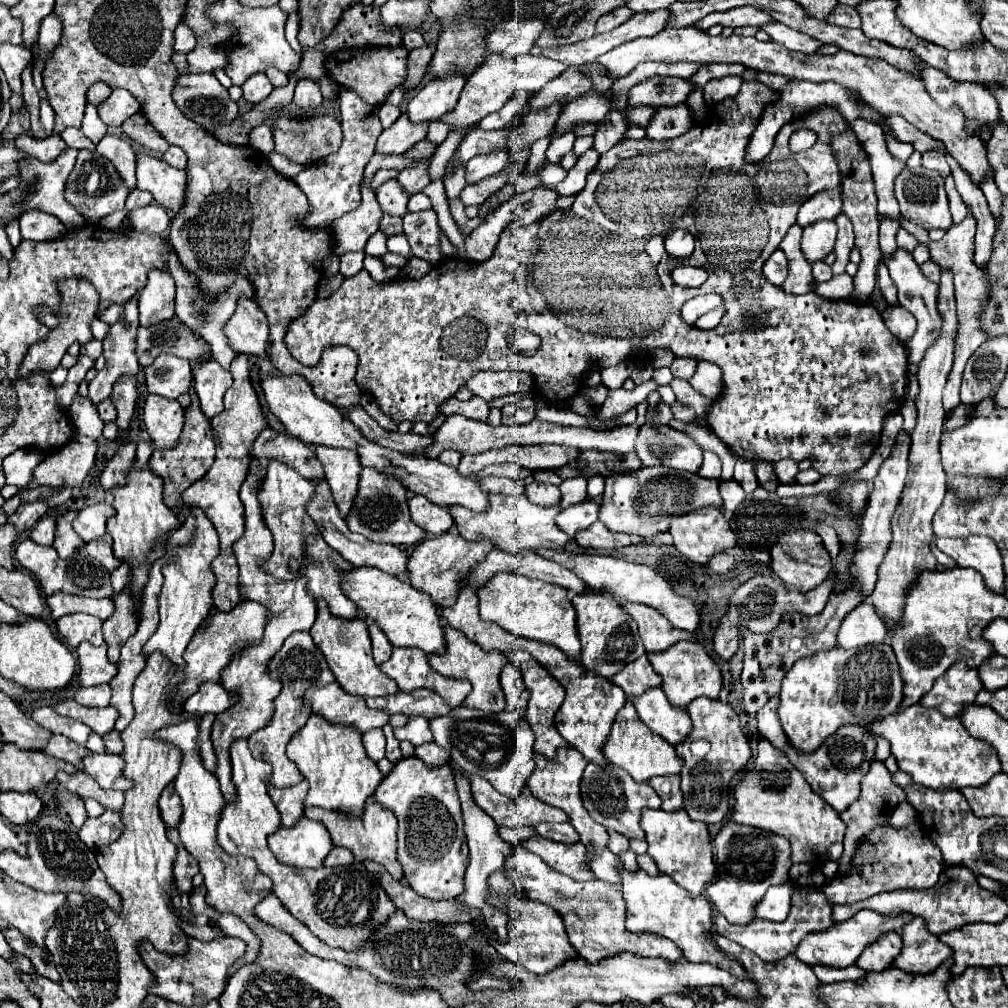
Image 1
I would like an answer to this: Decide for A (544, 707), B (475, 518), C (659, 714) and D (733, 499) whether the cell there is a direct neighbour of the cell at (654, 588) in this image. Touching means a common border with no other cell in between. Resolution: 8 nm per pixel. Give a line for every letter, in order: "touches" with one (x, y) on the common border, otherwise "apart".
A: apart
B: touches (552, 549)
C: apart
D: apart

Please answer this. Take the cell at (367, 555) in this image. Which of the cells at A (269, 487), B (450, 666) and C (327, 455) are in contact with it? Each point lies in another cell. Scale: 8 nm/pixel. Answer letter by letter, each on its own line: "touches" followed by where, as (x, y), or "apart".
A: touches (307, 506)
B: apart
C: touches (333, 499)

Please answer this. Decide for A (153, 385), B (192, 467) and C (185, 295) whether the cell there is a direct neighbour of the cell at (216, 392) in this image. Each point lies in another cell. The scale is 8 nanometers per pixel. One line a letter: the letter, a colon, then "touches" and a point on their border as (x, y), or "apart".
A: touches (192, 375)
B: touches (199, 404)
C: touches (219, 364)

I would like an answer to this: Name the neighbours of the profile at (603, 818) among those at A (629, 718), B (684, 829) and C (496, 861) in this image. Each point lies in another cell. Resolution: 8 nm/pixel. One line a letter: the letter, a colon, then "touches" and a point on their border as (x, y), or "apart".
A: touches (626, 771)
B: touches (640, 818)
C: apart

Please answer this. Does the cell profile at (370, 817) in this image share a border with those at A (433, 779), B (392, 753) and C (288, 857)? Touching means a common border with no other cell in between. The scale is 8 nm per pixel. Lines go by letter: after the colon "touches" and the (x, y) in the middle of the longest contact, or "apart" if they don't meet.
A: touches (396, 831)
B: apart
C: touches (323, 825)

